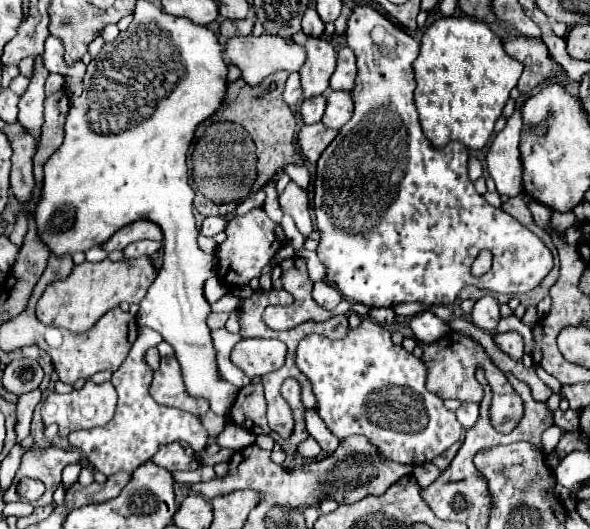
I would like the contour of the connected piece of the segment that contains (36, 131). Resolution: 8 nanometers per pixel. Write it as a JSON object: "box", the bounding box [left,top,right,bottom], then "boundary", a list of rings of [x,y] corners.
{"box":[18,55,48,139],"boundary":[[[42,55],[34,57],[34,73],[30,77],[30,85],[20,97],[18,103],[18,121],[38,139],[42,127],[42,101],[44,101],[44,81],[48,73],[42,65]]]}

